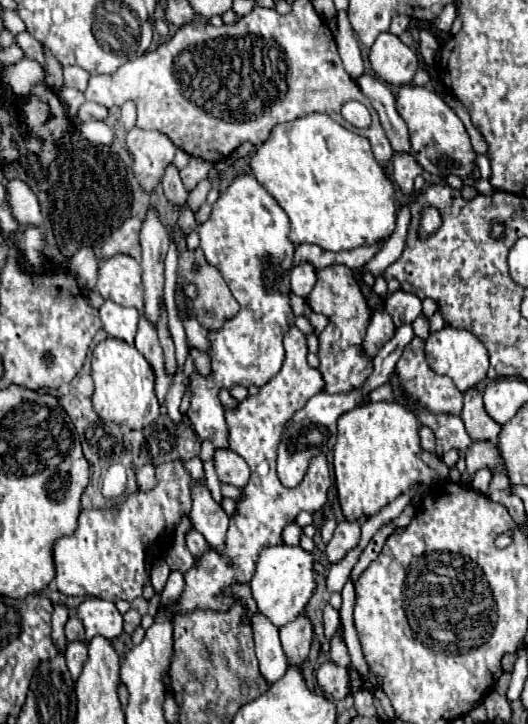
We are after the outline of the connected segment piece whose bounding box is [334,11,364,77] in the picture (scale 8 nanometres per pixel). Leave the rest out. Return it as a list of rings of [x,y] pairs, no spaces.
[[[346,11],[338,13],[338,33],[336,33],[336,43],[338,43],[338,51],[340,57],[344,61],[346,71],[350,73],[350,77],[360,77],[364,71],[362,65],[362,55],[360,55],[360,47],[358,41],[350,29],[350,23],[346,21]]]

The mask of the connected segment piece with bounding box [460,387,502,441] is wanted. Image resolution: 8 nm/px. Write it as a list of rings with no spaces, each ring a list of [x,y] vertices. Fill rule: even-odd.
[[[472,387],[464,393],[464,409],[460,417],[474,441],[496,441],[498,433],[502,431],[502,425],[498,425],[486,413],[482,403],[482,391],[478,387]]]

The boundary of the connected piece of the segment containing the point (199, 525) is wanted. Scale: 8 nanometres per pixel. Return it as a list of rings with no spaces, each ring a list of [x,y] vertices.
[[[202,485],[194,487],[194,505],[192,505],[190,519],[192,519],[192,527],[206,537],[206,541],[214,547],[214,551],[218,555],[224,555],[228,515],[210,497],[210,491]]]

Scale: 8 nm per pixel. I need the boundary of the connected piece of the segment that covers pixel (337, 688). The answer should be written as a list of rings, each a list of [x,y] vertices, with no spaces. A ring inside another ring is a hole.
[[[324,661],[316,671],[316,679],[324,689],[324,695],[330,699],[346,699],[350,693],[348,671],[332,661]]]

